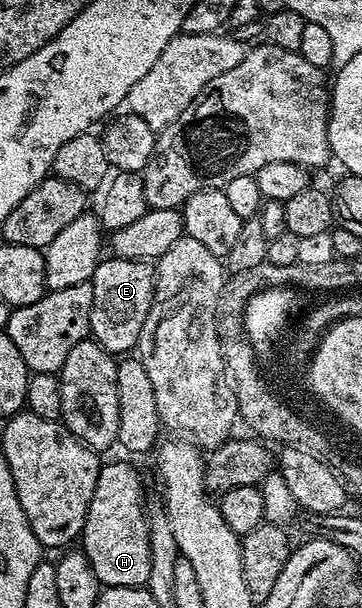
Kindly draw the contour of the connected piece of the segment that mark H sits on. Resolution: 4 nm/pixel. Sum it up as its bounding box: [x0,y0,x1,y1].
[81,460,149,588]

